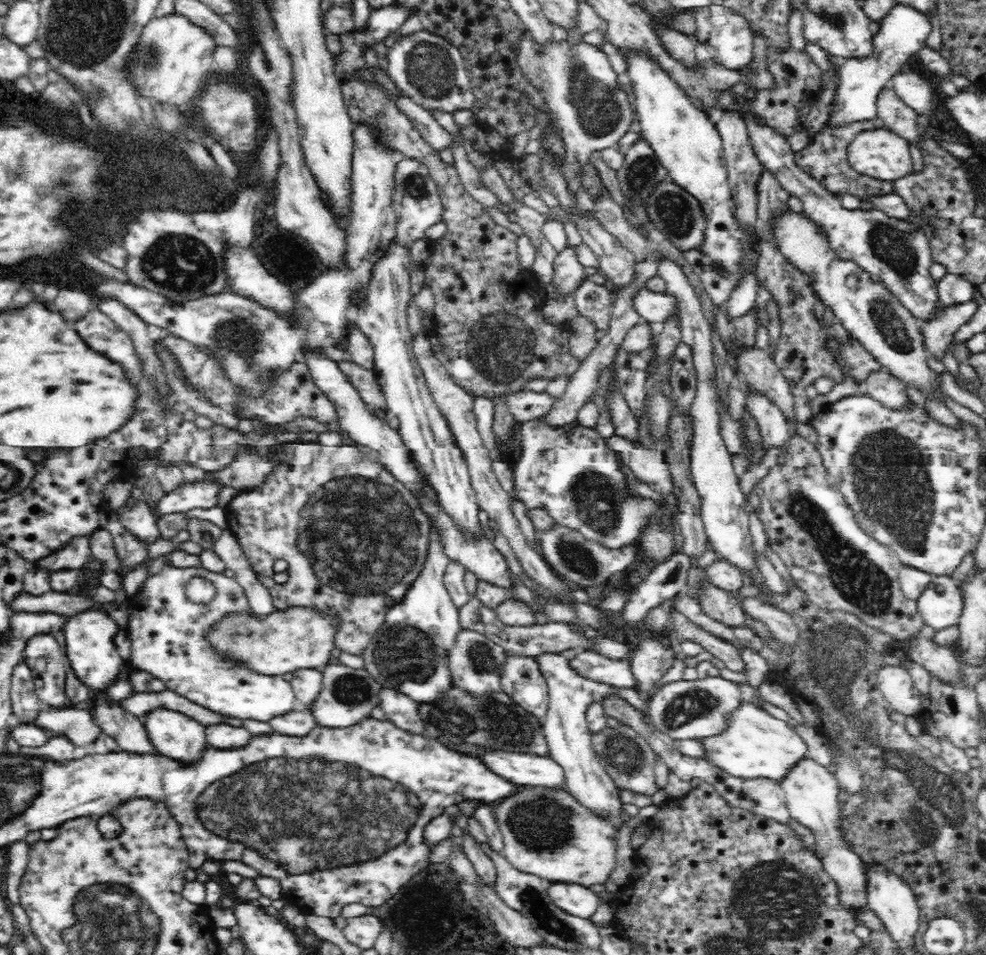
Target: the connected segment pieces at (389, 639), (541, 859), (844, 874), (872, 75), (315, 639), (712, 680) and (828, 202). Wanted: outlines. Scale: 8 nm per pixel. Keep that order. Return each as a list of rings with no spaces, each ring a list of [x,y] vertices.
[[[431,529],[430,550],[421,573],[404,598],[387,608],[384,623],[374,632],[362,654],[363,669],[383,687],[400,691],[418,703],[450,698],[450,690],[454,688],[449,650],[452,650],[462,626],[459,624],[459,609],[452,603],[442,581],[442,574],[450,561],[442,551],[438,531]]]
[[[518,785],[508,798],[493,805],[496,823],[503,839],[503,856],[517,870],[534,874],[552,883],[576,883],[590,887],[604,884],[616,867],[616,848],[620,827],[614,823],[614,817],[596,815],[592,809],[584,807],[574,795],[563,786]]]
[[[804,754],[802,758],[798,758],[798,762],[794,762],[794,766],[786,770],[784,778],[779,783],[790,815],[813,832],[810,838],[816,840],[818,849],[824,853],[821,863],[826,873],[836,882],[843,905],[852,911],[866,906],[865,870],[863,870],[862,860],[850,851],[839,830],[844,804],[838,800],[842,787],[839,785],[837,776],[832,774],[827,766],[820,766],[816,760],[807,758]]]
[[[896,2],[889,13],[879,22],[879,31],[873,38],[874,50],[863,59],[846,59],[839,66],[839,84],[835,99],[829,112],[829,122],[832,126],[844,126],[856,120],[870,120],[877,117],[876,98],[880,88],[890,83],[890,80],[902,66],[907,65],[910,58],[924,46],[931,25],[928,15],[917,8]]]
[[[293,606],[264,617],[227,613],[206,628],[204,639],[210,643],[220,661],[230,663],[232,667],[246,667],[256,674],[280,677],[286,672],[325,666],[334,650],[336,624],[335,618],[325,618],[310,607]]]
[[[708,676],[695,681],[678,680],[664,684],[647,699],[646,714],[651,722],[675,740],[690,738],[699,740],[704,736],[714,736],[726,728],[726,714],[732,712],[740,702],[738,683],[722,677]]]
[[[746,105],[745,108],[748,108],[745,110],[748,112],[745,114],[748,137],[758,160],[774,173],[784,190],[802,200],[803,212],[824,227],[823,231],[828,235],[830,246],[836,251],[837,257],[851,258],[879,278],[920,321],[930,318],[936,310],[939,298],[936,280],[928,271],[934,258],[930,240],[923,226],[919,226],[917,222],[892,218],[877,208],[847,210],[842,206],[841,196],[826,190],[817,178],[797,165],[795,153],[790,148],[787,138],[777,134],[762,121],[754,121],[754,114],[749,112],[749,106]]]

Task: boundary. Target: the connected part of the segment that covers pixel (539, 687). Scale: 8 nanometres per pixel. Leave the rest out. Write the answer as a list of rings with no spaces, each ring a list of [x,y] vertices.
[[[508,657],[501,670],[503,692],[542,722],[548,708],[548,687],[534,657]]]

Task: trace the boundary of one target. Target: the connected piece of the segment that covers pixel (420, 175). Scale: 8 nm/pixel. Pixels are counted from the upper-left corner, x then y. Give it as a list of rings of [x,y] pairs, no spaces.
[[[404,156],[398,162],[394,174],[394,196],[392,206],[396,213],[397,239],[410,247],[416,238],[423,238],[424,232],[442,221],[443,204],[439,195],[439,188],[430,176],[428,167],[417,158]]]

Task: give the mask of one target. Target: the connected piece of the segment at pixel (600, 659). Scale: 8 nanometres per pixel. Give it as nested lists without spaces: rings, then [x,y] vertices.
[[[578,650],[578,654],[569,663],[574,670],[590,680],[618,688],[634,686],[629,659],[616,660],[595,650]]]

